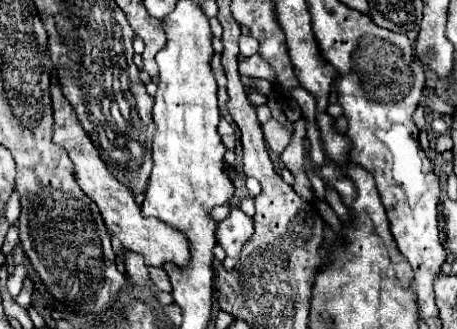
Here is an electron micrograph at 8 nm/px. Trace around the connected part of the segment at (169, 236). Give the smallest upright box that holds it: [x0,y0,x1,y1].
[51,84,191,268]

